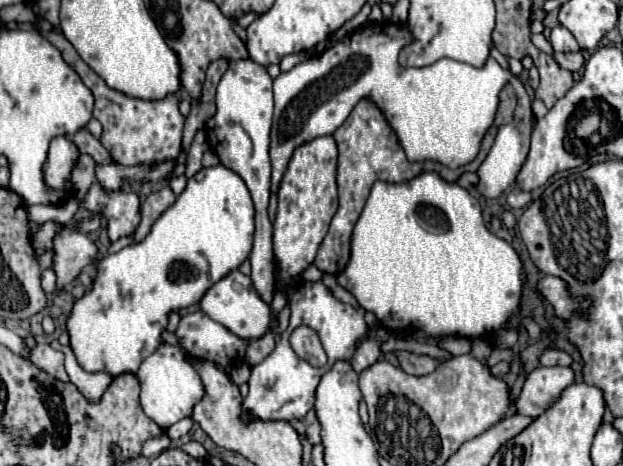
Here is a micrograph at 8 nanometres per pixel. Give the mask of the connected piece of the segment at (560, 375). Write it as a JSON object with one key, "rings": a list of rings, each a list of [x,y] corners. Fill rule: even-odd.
{"rings":[[[563,366],[535,368],[525,378],[523,390],[515,400],[517,414],[537,418],[539,414],[545,412],[545,408],[549,408],[559,398],[561,390],[565,390],[565,386],[569,386],[571,382],[573,382],[571,368],[563,368]]]}

